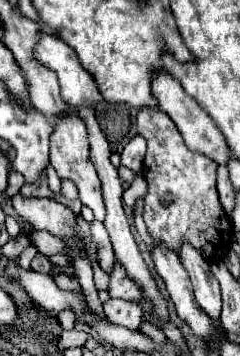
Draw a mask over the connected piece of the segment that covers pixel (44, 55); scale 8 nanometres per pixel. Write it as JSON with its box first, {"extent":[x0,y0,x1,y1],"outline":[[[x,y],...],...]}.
{"extent":[35,35,105,109],"outline":[[[41,35],[35,47],[35,57],[57,73],[61,97],[71,109],[77,109],[81,105],[97,107],[101,101],[105,101],[95,77],[83,69],[83,63],[79,61],[75,49],[65,45],[59,37]]]}

